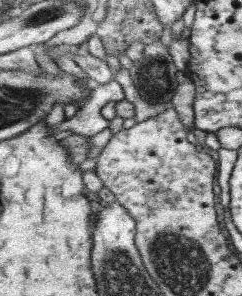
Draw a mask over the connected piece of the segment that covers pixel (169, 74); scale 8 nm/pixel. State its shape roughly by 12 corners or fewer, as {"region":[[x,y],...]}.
{"region":[[160,40],[147,44],[131,66],[138,93],[167,103],[177,67]]}

